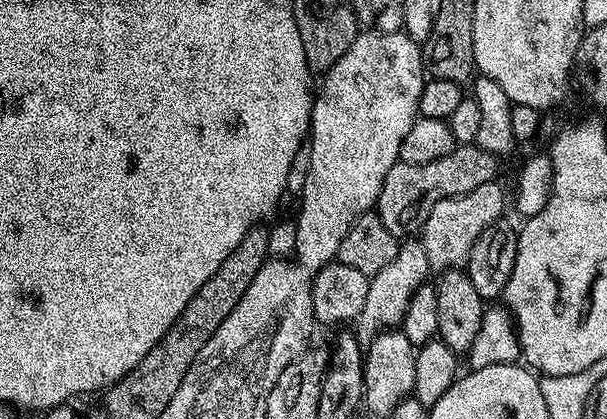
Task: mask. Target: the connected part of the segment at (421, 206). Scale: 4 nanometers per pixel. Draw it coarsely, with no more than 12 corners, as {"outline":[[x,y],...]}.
{"outline":[[460,144],[430,164],[398,161],[374,213],[412,236],[438,200],[497,181],[497,155]]}

